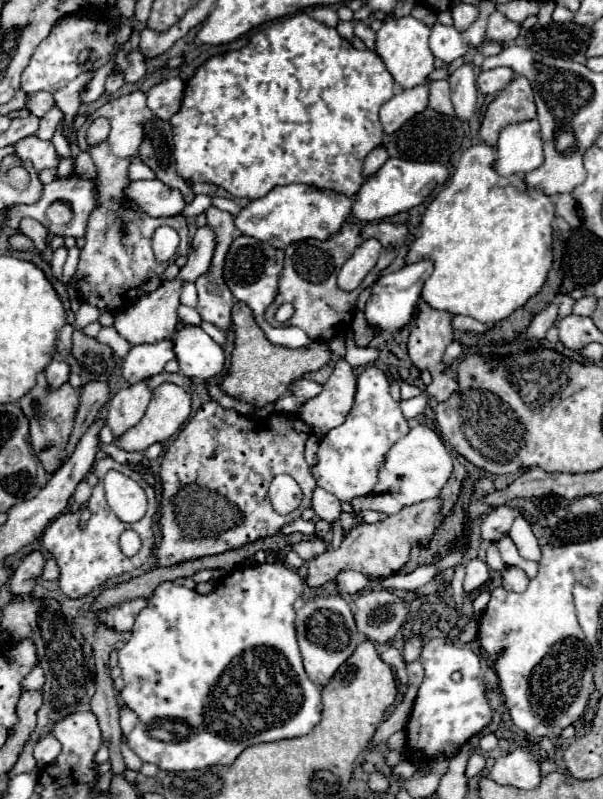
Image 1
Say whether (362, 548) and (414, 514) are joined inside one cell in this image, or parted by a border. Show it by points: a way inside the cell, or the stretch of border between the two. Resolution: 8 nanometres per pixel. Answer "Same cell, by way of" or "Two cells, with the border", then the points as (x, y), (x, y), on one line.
Same cell, by way of (391, 536)

